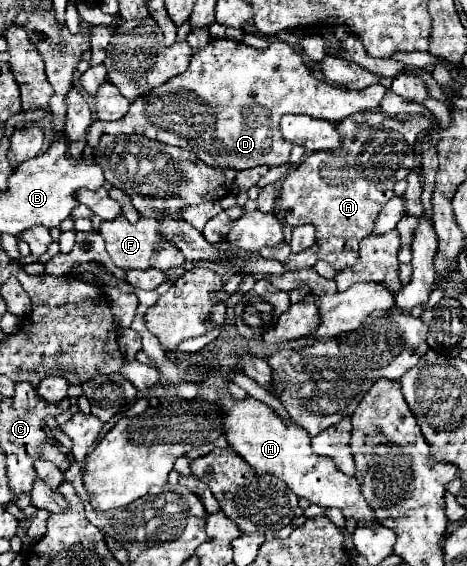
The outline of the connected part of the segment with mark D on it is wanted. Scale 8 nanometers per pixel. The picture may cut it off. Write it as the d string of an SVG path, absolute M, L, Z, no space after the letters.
M212 39L204 49L200 49L188 69L182 75L172 77L164 85L152 89L148 95L138 97L132 105L126 117L120 121L94 121L88 129L88 145L96 147L100 137L104 133L108 135L146 135L148 139L156 139L166 145L184 147L206 165L220 165L226 169L250 169L256 165L266 167L280 167L288 163L292 143L282 139L280 133L280 117L282 115L309 115L324 121L342 121L344 117L358 113L358 111L380 111L380 101L386 95L386 87L382 85L370 85L362 91L350 91L344 87L328 85L326 81L320 81L306 65L300 55L300 51L292 49L286 43L278 43L278 39L272 39L268 43L268 49L254 49L242 41L230 41L230 39Z

